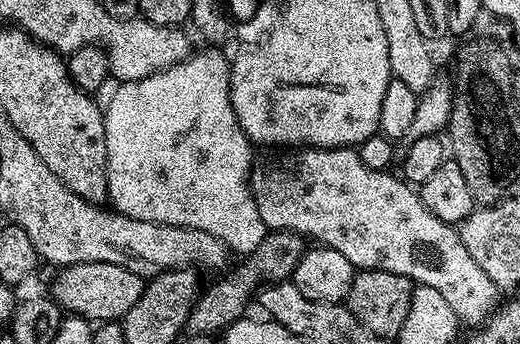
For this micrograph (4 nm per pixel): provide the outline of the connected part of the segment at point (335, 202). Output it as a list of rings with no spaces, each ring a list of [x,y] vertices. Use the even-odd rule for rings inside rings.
[[[299,147],[266,155],[269,155],[266,159],[258,158],[254,162],[249,188],[253,191],[259,217],[263,217],[270,232],[291,231],[314,244],[335,249],[343,253],[355,269],[399,273],[412,279],[414,284],[439,289],[462,324],[481,325],[493,314],[499,303],[495,281],[491,281],[491,277],[479,269],[471,253],[467,253],[460,230],[454,224],[439,221],[404,178],[397,176],[396,179],[388,170],[368,168],[360,160],[359,151],[351,147]],[[473,282],[482,283],[481,295],[485,303],[473,292]]]

